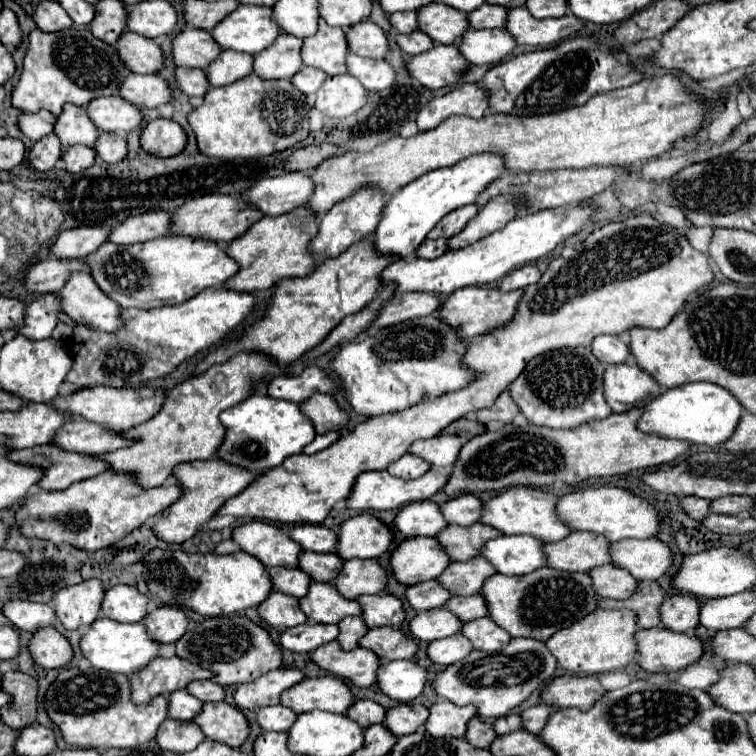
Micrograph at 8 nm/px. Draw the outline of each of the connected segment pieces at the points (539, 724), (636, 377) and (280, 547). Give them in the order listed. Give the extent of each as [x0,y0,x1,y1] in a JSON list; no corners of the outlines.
[[522,703,554,733],[604,363,660,413],[232,521,302,567]]

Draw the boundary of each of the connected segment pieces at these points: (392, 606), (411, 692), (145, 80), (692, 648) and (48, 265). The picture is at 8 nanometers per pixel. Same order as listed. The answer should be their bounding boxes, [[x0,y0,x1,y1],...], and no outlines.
[[356,593,406,627],[378,661,428,703],[120,75,172,107],[636,627,704,673],[22,259,88,293]]

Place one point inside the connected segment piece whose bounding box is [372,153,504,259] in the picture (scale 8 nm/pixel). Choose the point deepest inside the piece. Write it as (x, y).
(408, 216)

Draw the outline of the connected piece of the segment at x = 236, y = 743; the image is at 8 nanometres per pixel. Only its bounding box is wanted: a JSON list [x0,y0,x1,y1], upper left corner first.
[194,701,250,747]

